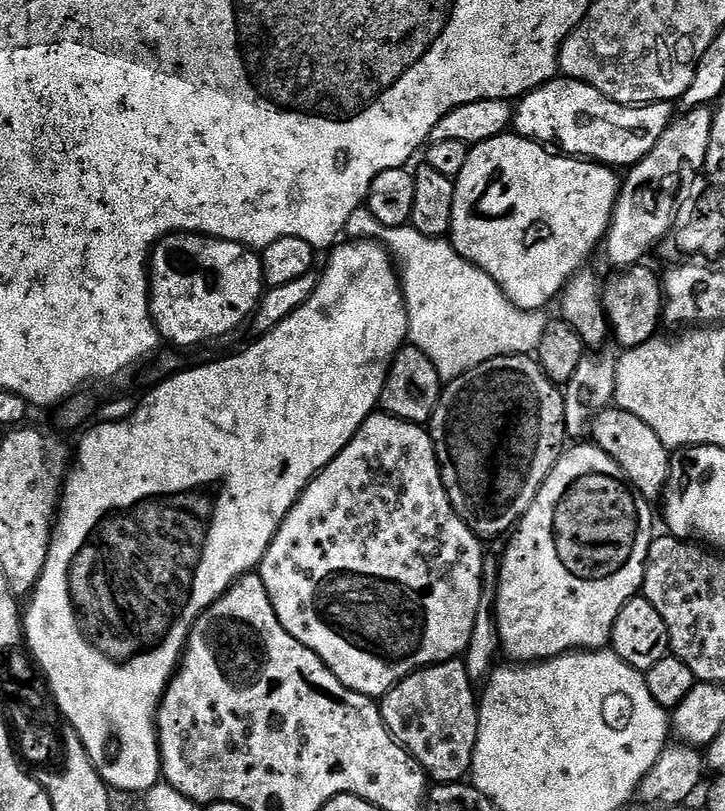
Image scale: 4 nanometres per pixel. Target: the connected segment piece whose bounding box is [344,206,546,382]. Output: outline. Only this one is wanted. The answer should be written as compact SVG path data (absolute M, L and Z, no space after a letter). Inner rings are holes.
M366 206L354 210L350 214L350 222L346 222L344 232L349 237L361 240L379 242L388 249L395 263L402 266L402 287L404 290L404 305L408 308L408 335L411 343L434 362L441 381L447 382L466 374L474 366L499 356L515 356L517 354L532 354L539 349L542 330L546 323L543 311L523 312L514 307L504 297L504 292L478 266L474 266L466 258L456 253L456 249L444 238L424 236L411 226L402 228L383 228L370 214Z

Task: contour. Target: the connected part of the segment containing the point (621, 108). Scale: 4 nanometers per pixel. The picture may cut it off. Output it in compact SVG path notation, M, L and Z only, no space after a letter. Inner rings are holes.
M557 78L519 97L514 108L514 132L545 146L556 143L555 147L563 155L624 170L654 150L658 138L662 138L672 124L672 108L667 100L639 106L619 104L586 82Z

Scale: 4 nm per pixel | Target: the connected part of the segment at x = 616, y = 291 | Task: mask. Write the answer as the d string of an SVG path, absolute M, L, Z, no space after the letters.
M643 263L633 264L631 268L625 268L617 271L616 276L612 276L602 288L602 303L604 306L604 314L608 322L611 335L616 336L616 340L621 344L621 349L637 348L653 339L657 335L656 327L661 327L662 315L664 313L664 290L662 280L659 275L655 276L650 269L644 268Z

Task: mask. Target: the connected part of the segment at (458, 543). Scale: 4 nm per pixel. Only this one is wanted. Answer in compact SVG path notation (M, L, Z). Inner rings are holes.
M373 414L362 422L349 444L308 483L274 534L266 554L260 560L258 574L266 586L266 594L270 594L274 614L278 614L278 622L282 622L284 629L298 638L298 642L314 650L314 654L318 654L320 661L334 674L334 678L338 678L338 682L342 682L342 686L363 696L382 698L410 673L430 664L441 664L443 660L459 657L468 651L480 600L486 595L486 561L484 548L480 544L483 544L481 537L475 536L452 508L427 427L411 424L409 420L399 420L397 416Z

